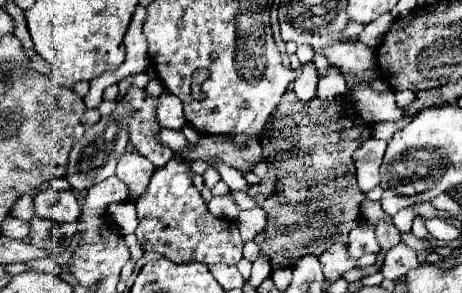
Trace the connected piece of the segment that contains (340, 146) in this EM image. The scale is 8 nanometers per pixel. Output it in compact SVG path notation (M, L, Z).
M286 93L272 113L268 117L268 123L262 133L262 149L264 159L274 159L276 167L276 193L266 199L260 207L268 213L268 227L256 235L256 245L260 247L260 255L270 259L270 263L282 263L282 261L298 261L304 255L322 255L330 245L334 243L348 243L348 233L360 225L360 203L366 199L366 195L356 185L356 173L354 173L354 161L352 153L364 143L364 139L370 137L372 125L366 123L350 105L346 97L322 101L312 99L308 103L302 103L296 99L294 93Z

